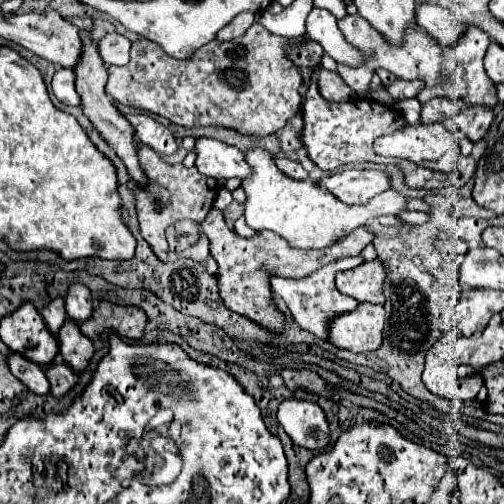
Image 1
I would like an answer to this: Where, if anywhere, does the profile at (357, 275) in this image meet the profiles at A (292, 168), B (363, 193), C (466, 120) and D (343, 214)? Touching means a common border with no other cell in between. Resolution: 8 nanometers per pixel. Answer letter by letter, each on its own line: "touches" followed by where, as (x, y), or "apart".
A: apart
B: apart
C: apart
D: apart

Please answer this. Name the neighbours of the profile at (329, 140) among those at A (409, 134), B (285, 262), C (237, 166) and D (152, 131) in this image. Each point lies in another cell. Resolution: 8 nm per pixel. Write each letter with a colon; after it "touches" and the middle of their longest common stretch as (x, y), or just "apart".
A: touches (379, 137)
B: apart
C: apart
D: apart

